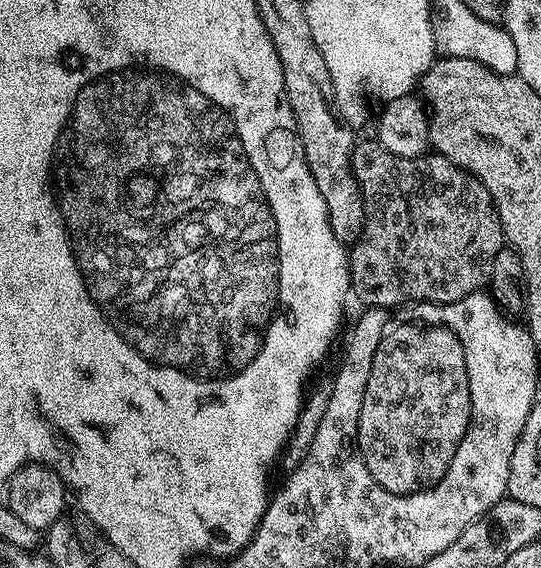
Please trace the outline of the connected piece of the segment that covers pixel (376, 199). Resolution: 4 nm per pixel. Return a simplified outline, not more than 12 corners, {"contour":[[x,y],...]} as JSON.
{"contour":[[357,141],[351,293],[453,302],[505,245],[490,192]]}

